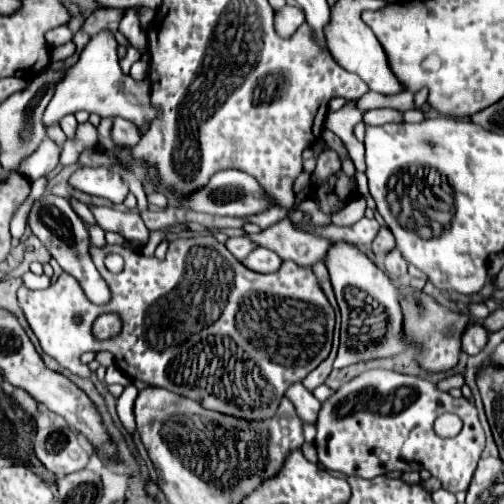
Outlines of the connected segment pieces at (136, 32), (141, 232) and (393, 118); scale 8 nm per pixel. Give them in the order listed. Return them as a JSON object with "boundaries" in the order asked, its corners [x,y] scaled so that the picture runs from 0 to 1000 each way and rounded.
{"boundaries":[[[[256,16],[256,20],[248,24],[248,32],[244,32],[240,48],[236,48],[236,63],[244,63],[244,67],[256,75],[260,91],[268,91],[268,95],[276,95],[280,103],[288,103],[292,79],[288,79],[288,71],[280,71],[276,16]]],[[[181,413],[192,444],[208,456],[208,460],[228,460],[240,464],[248,476],[256,480],[280,480],[292,484],[296,480],[296,456],[284,444],[280,429],[272,421],[240,421],[240,417],[224,417],[224,413]]],[[[752,214],[752,218],[740,218],[740,222],[724,222],[720,242],[740,246],[740,250],[756,250],[756,246],[768,246],[768,242],[800,242],[800,222],[776,218],[776,214]]]]}

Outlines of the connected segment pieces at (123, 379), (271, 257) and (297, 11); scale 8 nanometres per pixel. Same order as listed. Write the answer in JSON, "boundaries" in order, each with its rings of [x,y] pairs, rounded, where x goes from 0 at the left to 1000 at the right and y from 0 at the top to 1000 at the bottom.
{"boundaries":[[[[216,726],[216,730],[212,730],[212,742],[208,742],[208,762],[224,762],[224,758],[244,762],[244,766],[260,762],[260,754],[256,754],[232,726]]],[[[506,492],[494,508],[486,508],[486,516],[474,520],[502,540],[546,540],[558,528],[558,512],[530,492]]],[[[565,12],[562,20],[554,20],[546,28],[546,48],[550,48],[550,63],[558,71],[577,71],[597,48],[605,44],[597,16],[581,16],[581,12]]]]}

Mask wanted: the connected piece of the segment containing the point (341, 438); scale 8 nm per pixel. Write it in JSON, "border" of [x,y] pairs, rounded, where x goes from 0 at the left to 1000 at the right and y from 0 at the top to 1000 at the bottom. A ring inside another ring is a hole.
{"border":[[[728,734],[685,758],[637,802],[625,849],[625,889],[633,917],[649,933],[712,948],[744,948],[776,933],[851,933],[899,980],[931,968],[962,889],[962,857],[950,841],[946,810],[927,790],[899,790],[835,746],[780,734]],[[887,817],[907,821],[919,837],[915,857],[899,869],[875,869],[859,853],[859,837]]]}

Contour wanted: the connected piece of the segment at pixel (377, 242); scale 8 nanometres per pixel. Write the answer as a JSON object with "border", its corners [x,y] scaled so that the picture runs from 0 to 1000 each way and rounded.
{"border":[[[756,448],[752,464],[744,468],[744,476],[740,476],[740,484],[736,484],[736,496],[740,496],[744,504],[768,504],[768,500],[780,496],[780,492],[784,492],[784,472],[780,472],[776,456],[772,456],[768,448]]]}

